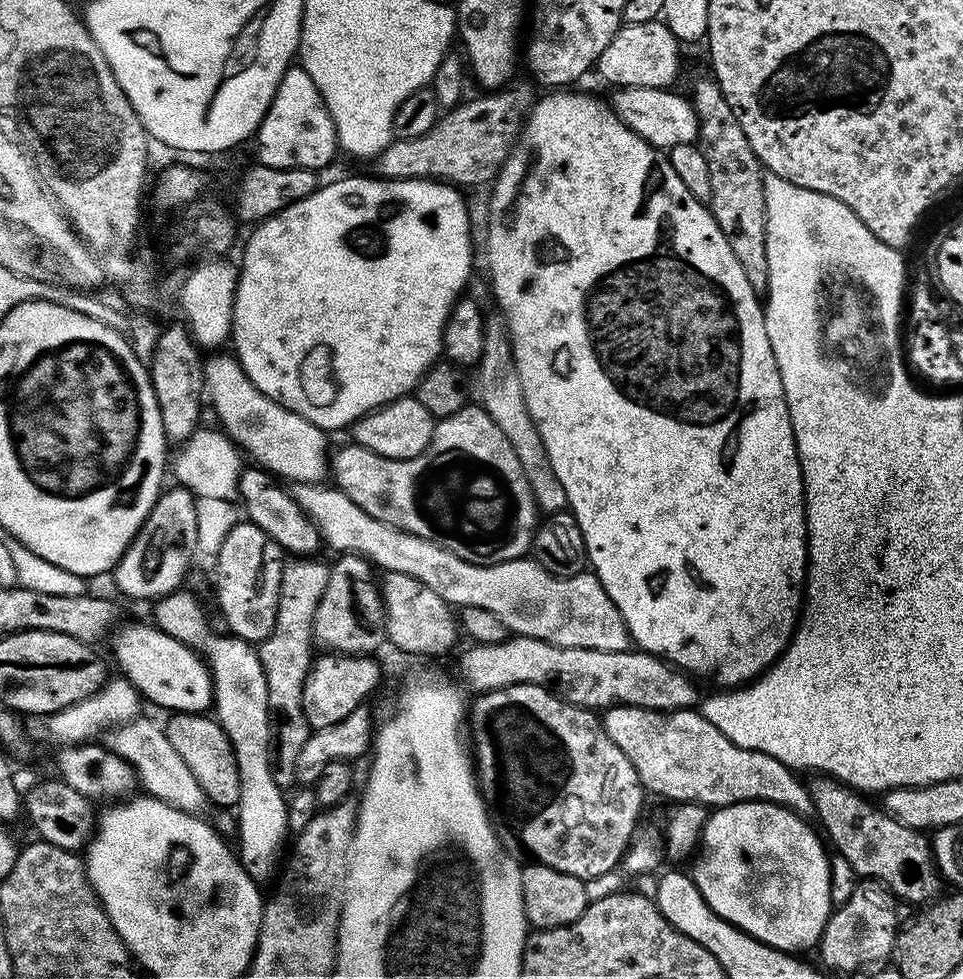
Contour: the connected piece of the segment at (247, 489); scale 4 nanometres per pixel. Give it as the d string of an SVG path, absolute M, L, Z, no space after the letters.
M260 466L245 467L240 474L238 500L243 511L248 511L247 519L260 527L285 553L295 554L300 558L308 558L322 548L322 537L319 527L300 508L298 502L292 500L292 493L272 472Z

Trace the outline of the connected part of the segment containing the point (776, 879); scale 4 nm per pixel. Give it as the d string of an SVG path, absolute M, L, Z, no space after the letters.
M765 800L717 808L704 821L704 833L694 856L696 865L690 868L696 888L714 914L738 926L758 942L789 954L804 954L800 952L815 949L834 911L830 898L830 852L821 833L808 824L811 823L805 817Z

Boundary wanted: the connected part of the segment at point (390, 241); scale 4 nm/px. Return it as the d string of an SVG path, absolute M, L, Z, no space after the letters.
M352 176L349 180L336 180L325 188L324 185L317 187L306 198L259 221L244 244L244 257L238 260L230 337L230 344L236 347L236 359L262 394L325 430L347 429L366 413L400 396L409 395L415 389L425 372L437 363L444 346L444 327L452 307L465 295L464 287L472 276L472 220L468 217L468 204L460 193L463 191L457 185L438 180L371 179Z

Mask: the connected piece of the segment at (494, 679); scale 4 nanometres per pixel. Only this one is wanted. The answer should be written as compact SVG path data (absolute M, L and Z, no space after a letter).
M515 634L497 644L473 643L468 647L472 648L466 649L460 660L460 676L476 694L493 692L511 684L542 684L580 708L607 710L629 704L632 708L649 708L655 712L692 708L695 700L701 699L697 681L689 673L673 668L667 660L648 652L559 648L538 638Z

